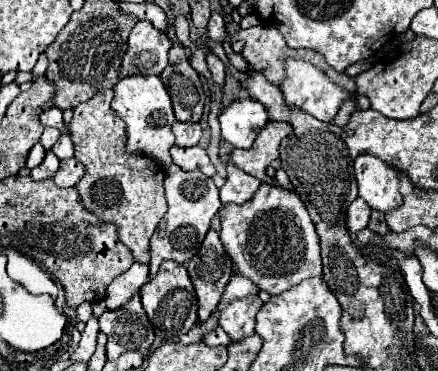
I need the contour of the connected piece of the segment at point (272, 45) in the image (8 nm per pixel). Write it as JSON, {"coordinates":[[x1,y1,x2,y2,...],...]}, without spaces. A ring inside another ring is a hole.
{"coordinates":[[258,24,258,26,248,28,248,30,242,30,242,32,244,32,244,34,238,34,238,36,236,36,238,40,244,40,244,44,246,44,242,56,248,60,248,64,250,64,254,70,264,72,264,76,268,76,268,80,270,80,272,84,278,84,278,82,280,82,280,76,284,76,284,60,286,60,286,58,300,58,300,60,306,60,306,62,318,66,320,70,324,70,324,72,332,78,332,82,336,82,336,84,340,84,340,86,344,86,344,88,350,88,352,96,356,94,356,88,354,88,354,80,352,80,352,78,348,78,344,72,332,70,332,68,326,64,324,56,320,56,320,52,316,52,316,50,292,50,292,48,288,48,286,42,284,42,284,38,280,36,280,32,278,32,276,28,272,28,272,26,268,26,268,24]]}

